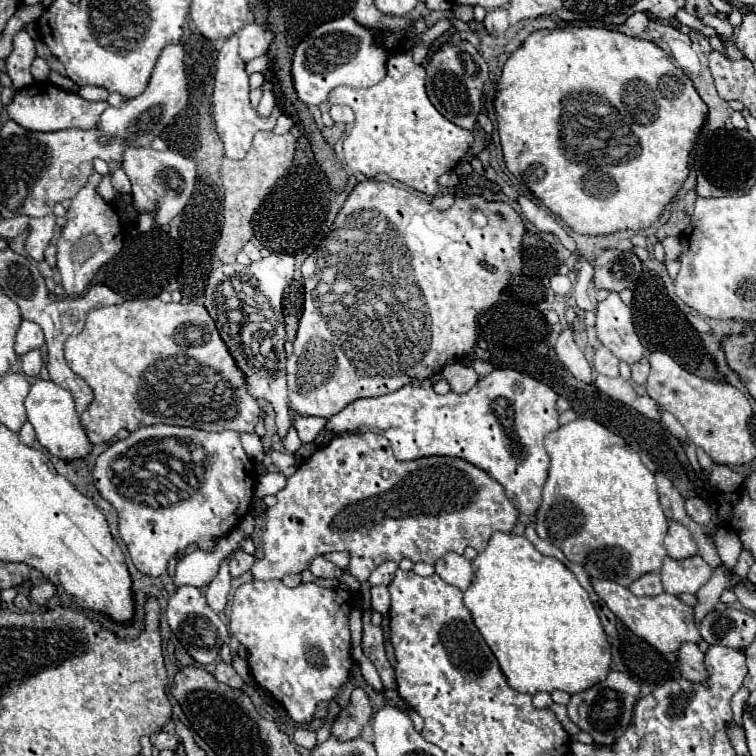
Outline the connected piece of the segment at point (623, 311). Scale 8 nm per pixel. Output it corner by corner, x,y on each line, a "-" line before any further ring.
610,293
608,299
596,307
596,337
608,347
620,361
634,363
642,359
646,349
642,347
630,309
620,301
618,293

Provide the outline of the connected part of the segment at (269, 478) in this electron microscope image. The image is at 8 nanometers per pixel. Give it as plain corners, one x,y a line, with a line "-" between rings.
264,473
256,481
254,495
262,499
266,495
276,495
284,487
286,487
286,477
282,473

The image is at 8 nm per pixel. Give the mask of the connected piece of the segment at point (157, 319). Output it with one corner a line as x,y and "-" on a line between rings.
150,297
92,309
84,329
66,341
66,361
94,391
92,403
80,415
80,425
86,429
86,437
92,445
108,443
120,429
136,431
156,423
184,425
202,431
232,429
238,433
252,433
260,419
259,404
246,393
244,375
236,367
214,321
202,305
162,303
158,297

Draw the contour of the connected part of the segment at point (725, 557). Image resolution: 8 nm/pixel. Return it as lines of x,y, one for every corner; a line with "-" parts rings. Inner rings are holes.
720,527
714,535
714,543
716,543
716,549
718,549
718,555
722,559
722,563
732,569
736,565
736,559
742,551
742,543
738,539
738,535
728,529
728,527

